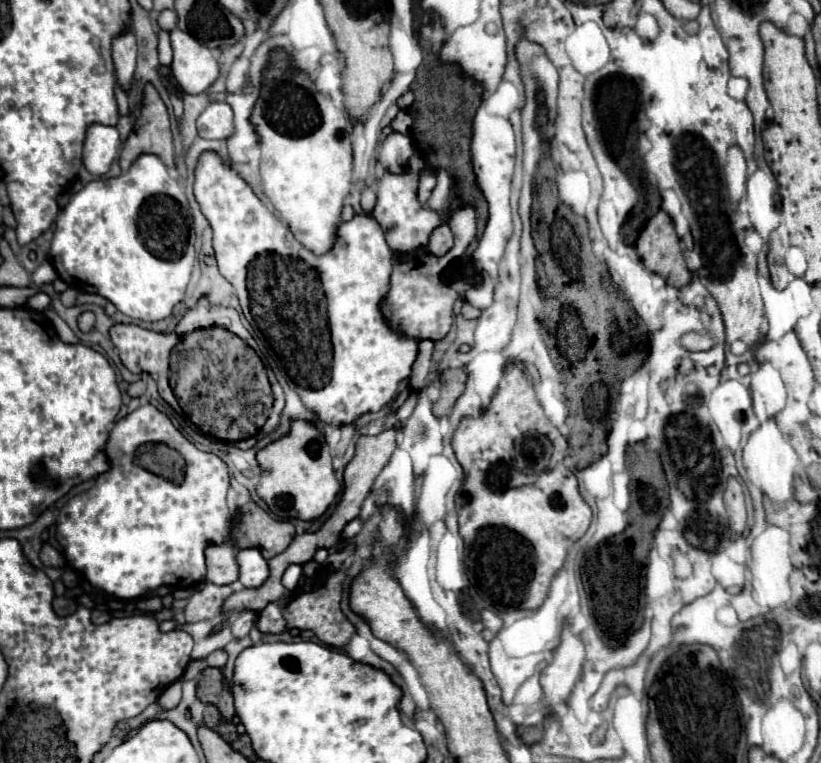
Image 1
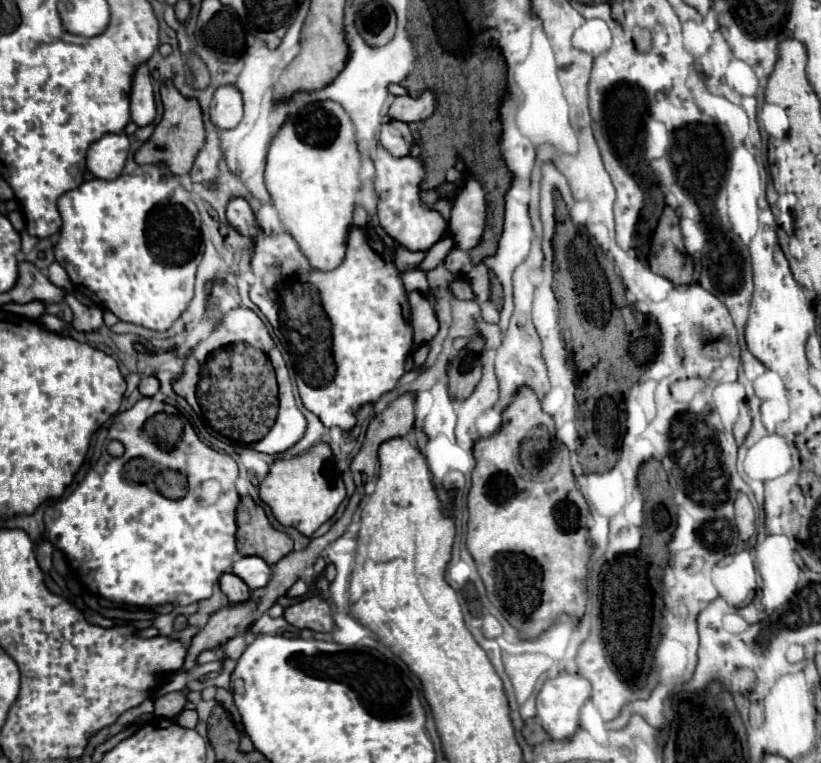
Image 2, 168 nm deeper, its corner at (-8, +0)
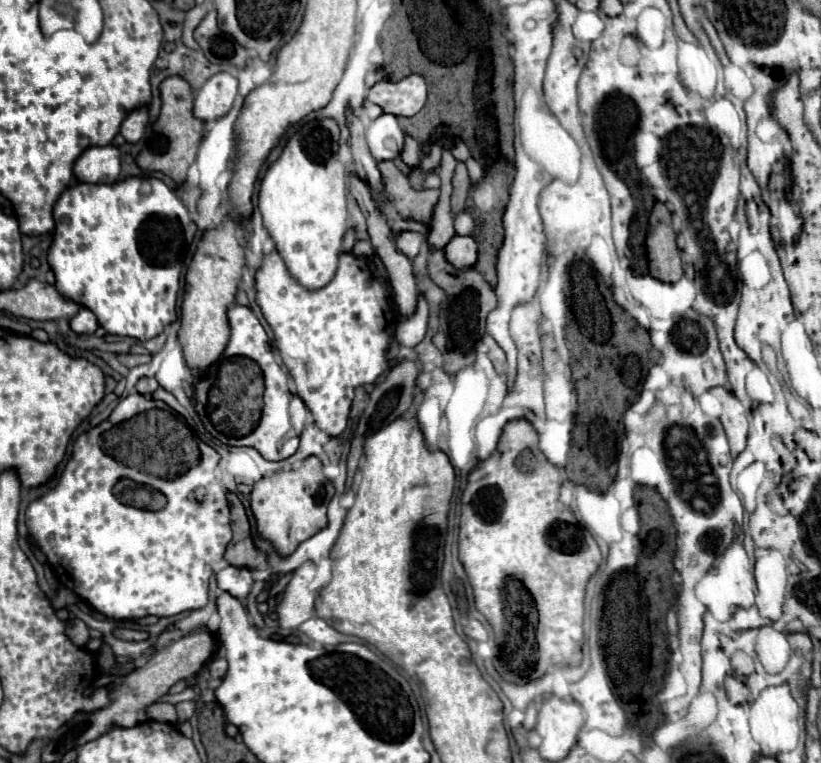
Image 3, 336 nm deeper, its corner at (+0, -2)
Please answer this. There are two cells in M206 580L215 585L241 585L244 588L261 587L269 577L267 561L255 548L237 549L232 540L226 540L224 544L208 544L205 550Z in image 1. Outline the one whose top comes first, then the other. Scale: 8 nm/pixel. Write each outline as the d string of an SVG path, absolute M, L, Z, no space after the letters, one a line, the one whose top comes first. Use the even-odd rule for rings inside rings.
M226 540L224 544L208 544L205 550L206 580L215 585L237 585L239 566L237 565L236 544Z
M255 548L237 549L236 557L239 566L238 583L244 588L261 587L269 577L267 561Z

